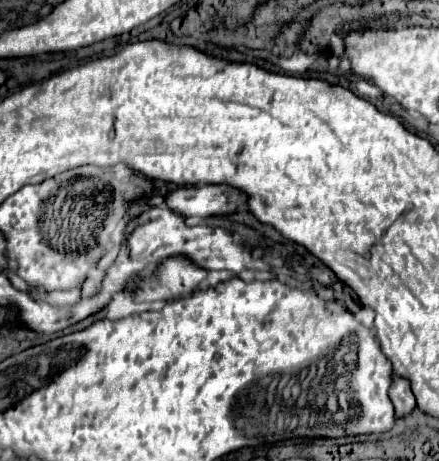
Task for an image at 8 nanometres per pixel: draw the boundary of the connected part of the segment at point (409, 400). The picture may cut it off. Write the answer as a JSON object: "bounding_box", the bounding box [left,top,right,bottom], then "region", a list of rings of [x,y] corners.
{"bounding_box":[391,377,417,417],"region":[[[393,377],[393,385],[391,385],[391,401],[395,405],[395,417],[405,417],[409,415],[415,407],[417,407],[417,401],[415,401],[415,395],[409,387],[409,381],[403,379],[403,377]]]}

